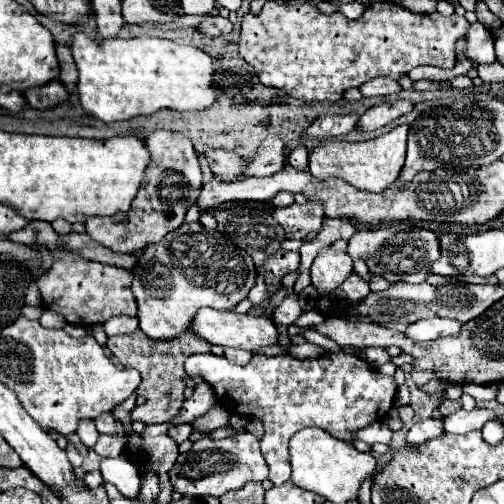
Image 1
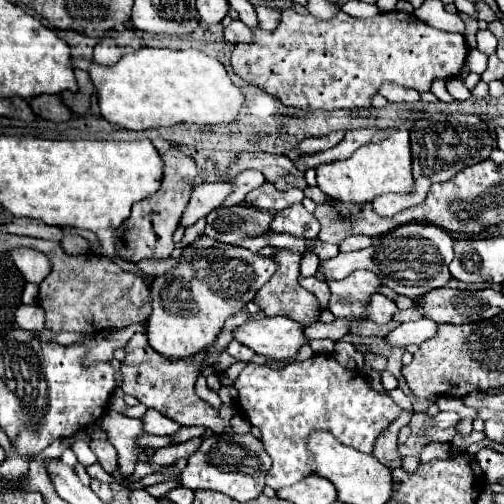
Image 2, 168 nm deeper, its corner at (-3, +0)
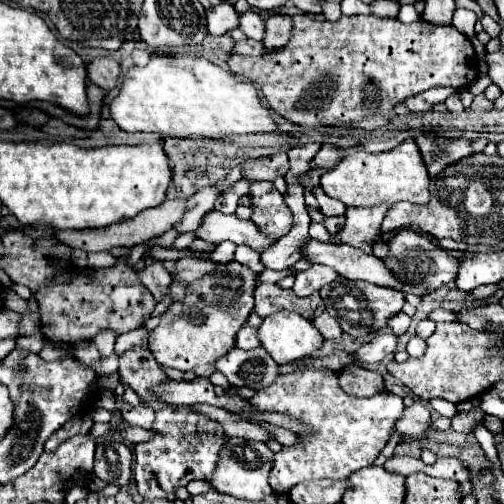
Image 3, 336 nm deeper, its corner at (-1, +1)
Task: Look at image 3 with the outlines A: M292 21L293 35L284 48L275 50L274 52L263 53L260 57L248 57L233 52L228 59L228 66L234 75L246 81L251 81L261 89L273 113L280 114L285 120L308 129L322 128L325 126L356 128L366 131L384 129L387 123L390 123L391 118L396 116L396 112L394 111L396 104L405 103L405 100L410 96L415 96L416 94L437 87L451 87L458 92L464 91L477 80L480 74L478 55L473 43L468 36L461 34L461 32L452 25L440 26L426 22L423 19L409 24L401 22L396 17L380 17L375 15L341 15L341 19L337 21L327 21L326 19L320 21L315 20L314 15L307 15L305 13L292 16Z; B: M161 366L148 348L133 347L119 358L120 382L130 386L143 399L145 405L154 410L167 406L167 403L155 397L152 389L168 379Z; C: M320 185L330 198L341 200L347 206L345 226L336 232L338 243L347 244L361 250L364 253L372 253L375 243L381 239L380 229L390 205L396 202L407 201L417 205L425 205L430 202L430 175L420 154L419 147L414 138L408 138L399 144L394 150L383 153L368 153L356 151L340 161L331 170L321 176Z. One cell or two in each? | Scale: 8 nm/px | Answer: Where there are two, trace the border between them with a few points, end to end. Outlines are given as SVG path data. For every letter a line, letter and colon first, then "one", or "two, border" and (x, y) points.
A: one
B: one
C: two, border (388, 206), (385, 203), (380, 203), (370, 207), (350, 206), (347, 208)

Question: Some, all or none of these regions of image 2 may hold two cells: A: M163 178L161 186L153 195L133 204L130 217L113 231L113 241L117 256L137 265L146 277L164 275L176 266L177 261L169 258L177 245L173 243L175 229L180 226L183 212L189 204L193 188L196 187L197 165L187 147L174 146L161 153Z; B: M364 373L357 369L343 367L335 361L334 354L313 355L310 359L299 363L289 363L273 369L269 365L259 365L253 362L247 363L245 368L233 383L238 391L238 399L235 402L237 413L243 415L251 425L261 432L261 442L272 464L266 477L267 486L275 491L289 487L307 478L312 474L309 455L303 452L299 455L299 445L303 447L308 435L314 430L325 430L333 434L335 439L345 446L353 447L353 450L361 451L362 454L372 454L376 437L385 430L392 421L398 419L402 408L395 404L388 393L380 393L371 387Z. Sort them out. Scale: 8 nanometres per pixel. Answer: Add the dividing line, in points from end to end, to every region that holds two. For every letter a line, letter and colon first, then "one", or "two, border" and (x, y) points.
A: two, border (168, 258), (141, 258), (134, 263)
B: one

